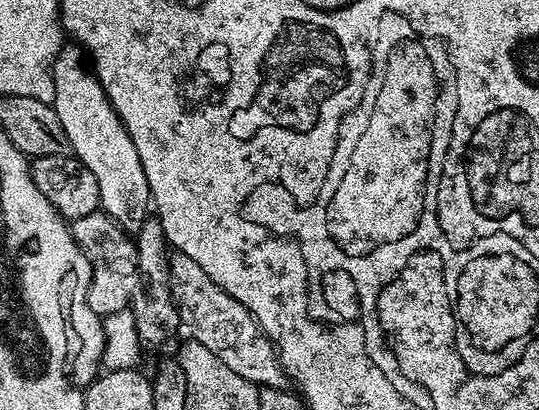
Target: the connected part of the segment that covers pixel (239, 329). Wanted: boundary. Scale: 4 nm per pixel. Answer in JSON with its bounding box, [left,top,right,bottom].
[169,252,290,390]

